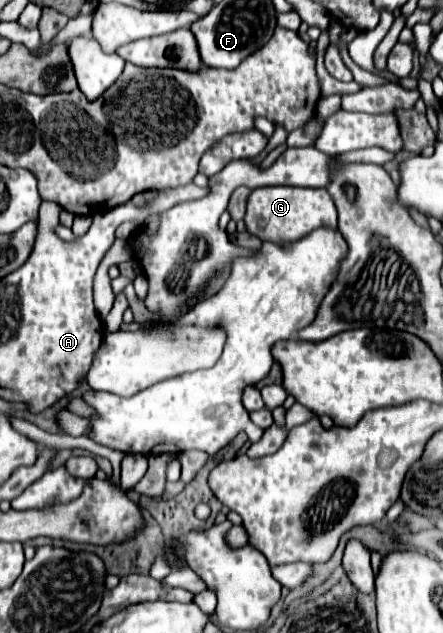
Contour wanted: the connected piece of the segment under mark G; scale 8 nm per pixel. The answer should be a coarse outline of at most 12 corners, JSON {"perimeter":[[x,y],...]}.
{"perimeter":[[260,187],[246,227],[286,245],[338,229],[326,189]]}

